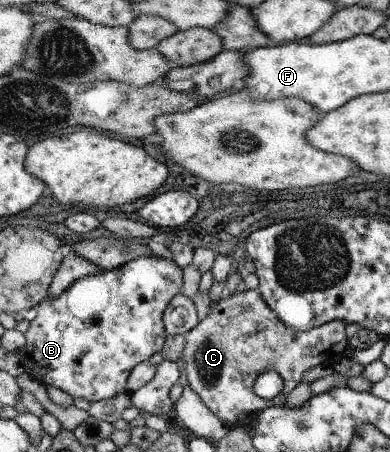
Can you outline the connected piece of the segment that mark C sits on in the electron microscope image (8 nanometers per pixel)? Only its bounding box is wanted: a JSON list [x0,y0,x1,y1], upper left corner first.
[182,289,349,428]

